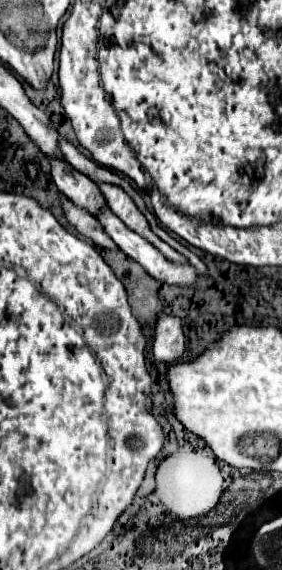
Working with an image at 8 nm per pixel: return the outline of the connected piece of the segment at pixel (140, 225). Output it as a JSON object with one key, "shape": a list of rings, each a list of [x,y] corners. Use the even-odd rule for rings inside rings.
{"shape":[[[98,183],[98,187],[104,193],[104,197],[108,201],[108,207],[112,209],[112,213],[116,213],[116,217],[120,217],[132,231],[140,233],[144,239],[148,239],[152,245],[156,245],[170,261],[176,261],[176,263],[184,263],[186,261],[186,257],[182,257],[176,249],[172,249],[158,235],[152,233],[146,217],[138,211],[138,207],[134,205],[134,201],[120,187],[106,185],[106,183]]]}

